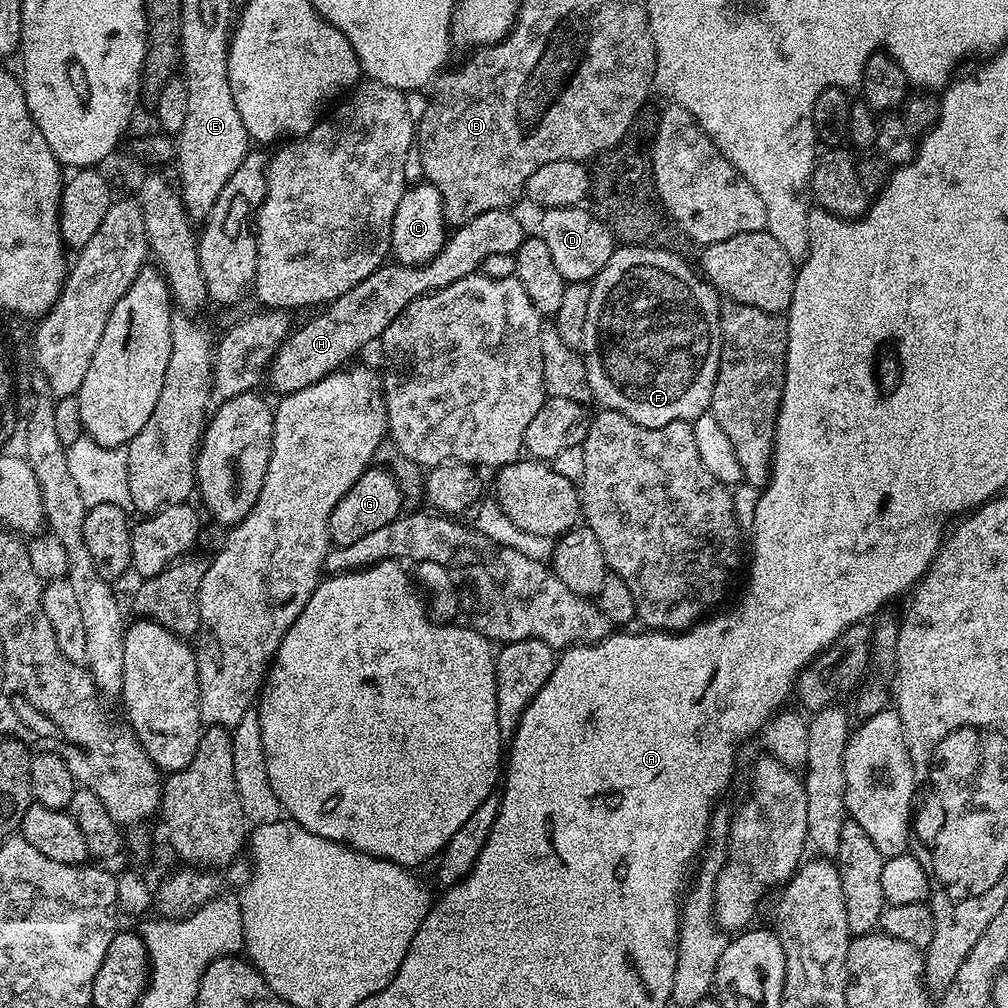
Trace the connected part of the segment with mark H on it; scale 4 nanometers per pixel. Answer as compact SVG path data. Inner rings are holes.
M499 208L498 210L486 210L486 214L478 214L478 218L459 225L453 231L456 233L453 236L451 233L447 237L442 250L438 254L434 254L434 258L430 258L430 262L425 264L397 264L395 262L381 264L378 270L374 270L374 274L362 278L362 282L358 282L358 286L346 290L346 294L342 294L332 301L327 305L326 310L317 311L320 313L313 320L306 321L301 328L299 325L280 344L280 349L274 354L268 367L267 387L272 387L276 391L277 397L282 397L294 394L298 390L306 390L306 386L314 386L314 382L326 378L330 373L341 371L351 361L348 359L358 355L367 344L375 345L379 341L380 335L386 330L386 326L390 326L390 322L394 322L394 318L398 318L398 314L402 314L402 310L406 310L406 306L410 306L410 302L414 302L414 298L422 298L426 294L437 292L458 282L458 278L473 275L479 269L476 268L479 264L487 262L488 256L511 257L518 250L518 246L522 246L526 235L526 229L520 225L520 220L514 213L515 211Z

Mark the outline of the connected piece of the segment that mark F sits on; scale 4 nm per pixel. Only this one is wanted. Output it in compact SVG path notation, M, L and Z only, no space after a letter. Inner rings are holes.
M620 246L613 252L610 262L602 266L596 279L591 281L590 306L586 306L586 334L582 345L582 355L586 362L586 378L592 391L592 400L600 403L601 409L609 408L618 414L626 414L638 426L666 426L670 422L679 420L697 420L702 413L709 411L712 406L712 391L718 374L720 361L720 306L721 297L707 279L692 273L687 259L678 257L672 252L657 248L637 248L635 246Z

